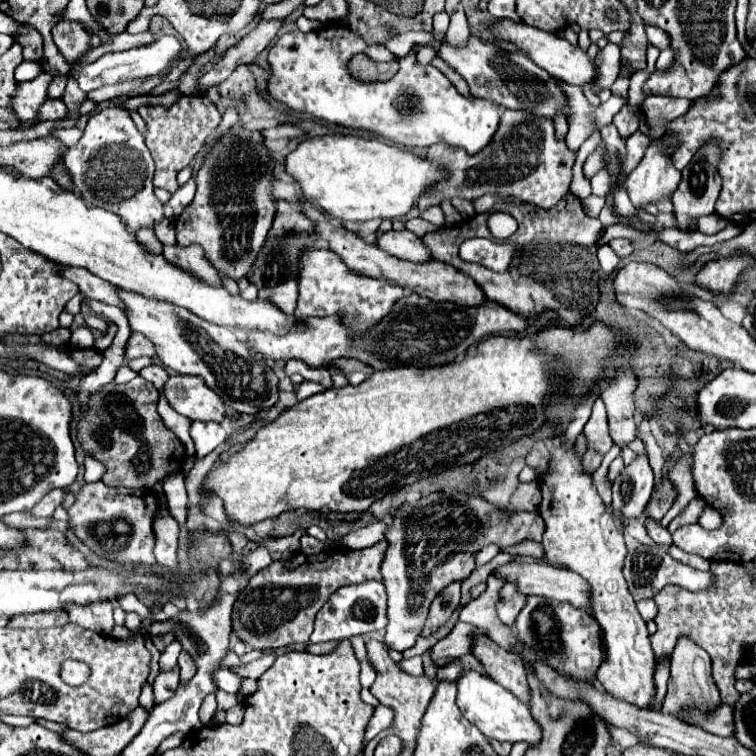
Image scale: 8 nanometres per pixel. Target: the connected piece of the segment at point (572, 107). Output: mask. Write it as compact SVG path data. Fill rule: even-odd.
M561 84L561 90L567 98L567 144L571 150L579 150L579 146L585 142L585 138L593 132L593 126L603 128L611 122L611 118L627 104L625 98L611 96L607 102L603 102L599 108L593 108L583 94L581 86L565 86Z

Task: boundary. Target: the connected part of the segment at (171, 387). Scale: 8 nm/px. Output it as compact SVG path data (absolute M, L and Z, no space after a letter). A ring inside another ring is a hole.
M171 376L165 384L165 396L179 414L201 422L223 422L225 404L197 376Z

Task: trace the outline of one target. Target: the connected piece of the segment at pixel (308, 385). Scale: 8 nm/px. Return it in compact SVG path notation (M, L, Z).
M293 374L291 380L293 380L293 384L297 386L297 400L305 400L305 398L309 398L309 396L313 396L313 394L325 392L325 388L323 388L321 384L317 384L317 382L307 382L307 380L303 380L301 374Z

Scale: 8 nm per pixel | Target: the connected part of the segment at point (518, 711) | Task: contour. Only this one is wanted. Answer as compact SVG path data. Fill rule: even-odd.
M465 672L457 680L457 688L459 688L457 706L459 706L461 714L475 728L479 728L487 738L495 738L499 742L511 742L511 744L527 742L529 746L537 746L541 742L543 728L531 716L529 706L525 706L523 702L515 700L515 696L511 696L511 692L501 688L501 684L495 684L495 680L483 678L477 672Z

